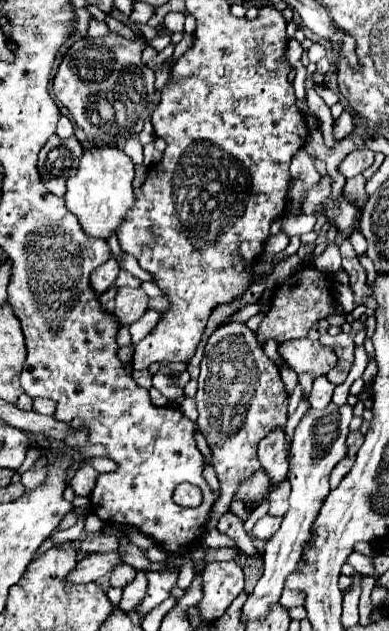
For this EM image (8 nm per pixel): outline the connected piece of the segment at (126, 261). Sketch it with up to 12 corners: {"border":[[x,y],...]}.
{"border":[[130,255],[116,257],[126,271],[142,281],[154,281],[152,275]]}

